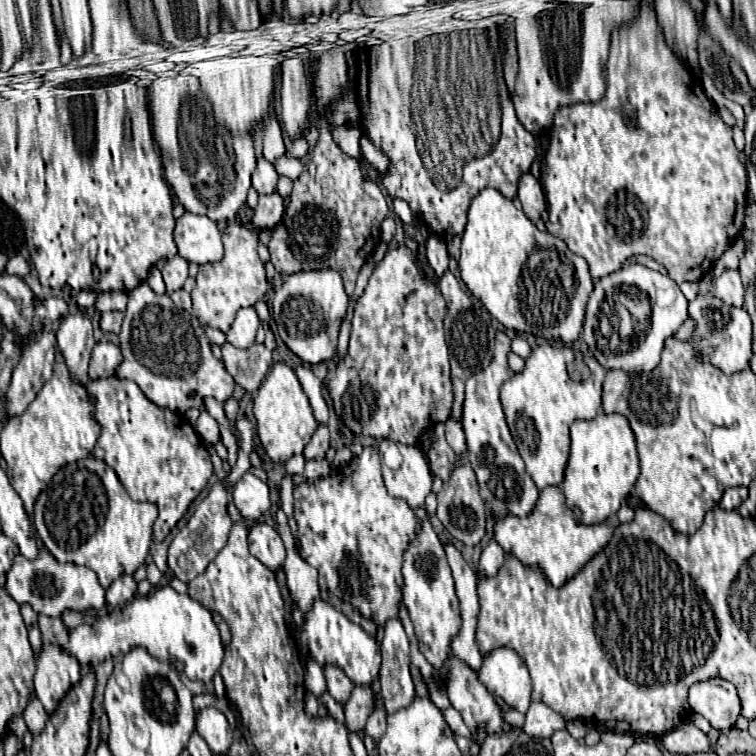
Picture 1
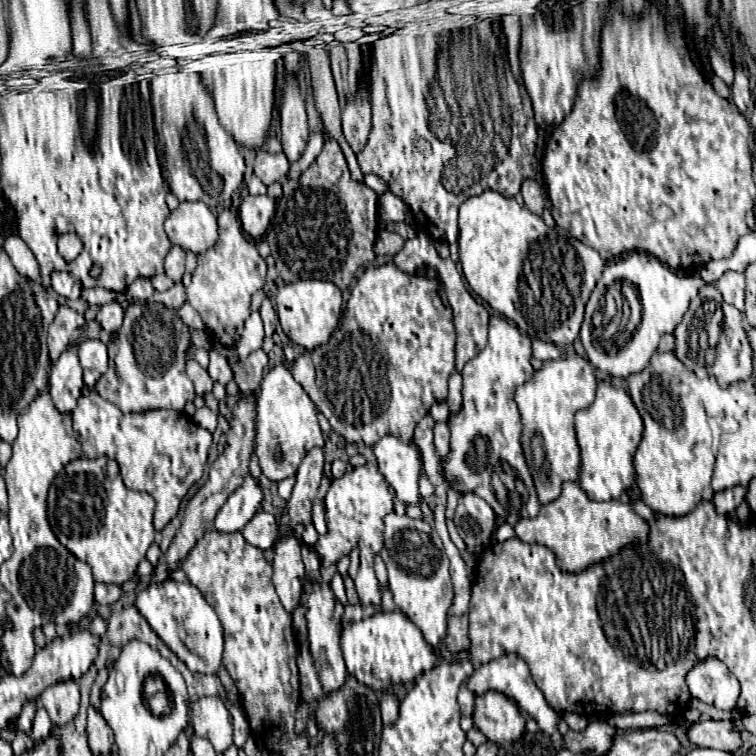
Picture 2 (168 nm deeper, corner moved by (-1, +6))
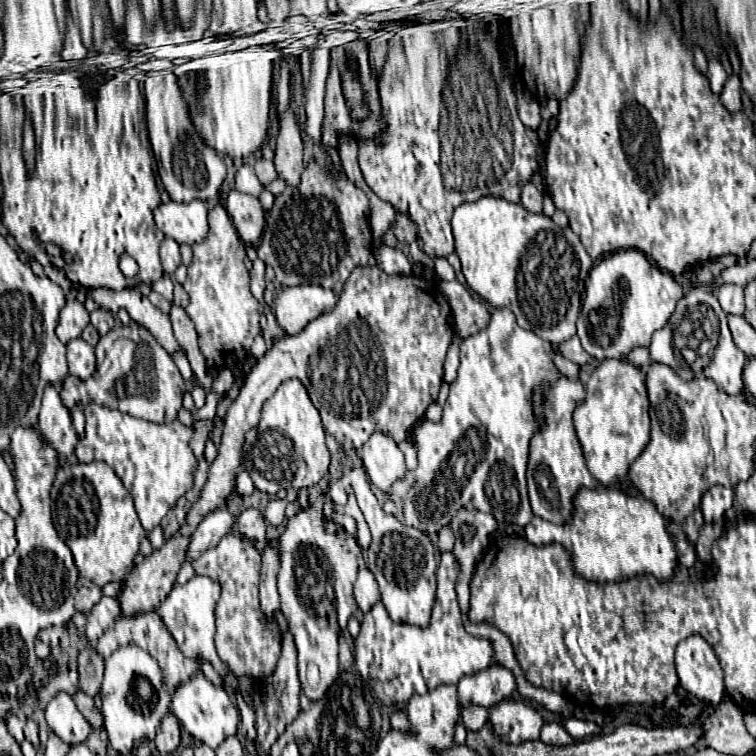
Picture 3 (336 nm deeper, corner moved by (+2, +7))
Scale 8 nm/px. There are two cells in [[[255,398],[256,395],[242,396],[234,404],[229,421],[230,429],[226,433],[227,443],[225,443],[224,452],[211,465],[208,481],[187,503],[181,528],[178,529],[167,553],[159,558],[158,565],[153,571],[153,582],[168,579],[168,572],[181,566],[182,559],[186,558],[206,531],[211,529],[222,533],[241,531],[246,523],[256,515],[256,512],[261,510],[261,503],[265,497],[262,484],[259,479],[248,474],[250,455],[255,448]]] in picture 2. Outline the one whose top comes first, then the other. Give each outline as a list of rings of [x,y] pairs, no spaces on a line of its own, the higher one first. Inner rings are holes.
[[[256,395],[242,396],[237,401],[231,413],[230,429],[227,431],[227,443],[223,454],[219,455],[211,465],[208,481],[202,486],[198,493],[190,499],[185,508],[185,517],[181,528],[178,529],[174,540],[170,544],[166,554],[163,554],[159,558],[158,565],[156,565],[153,571],[153,582],[165,581],[169,578],[168,572],[170,570],[179,568],[181,566],[182,559],[186,558],[186,555],[191,549],[199,542],[199,539],[203,537],[206,531],[213,529],[214,518],[218,514],[218,510],[224,505],[224,502],[228,500],[228,496],[236,490],[238,486],[243,483],[244,477],[248,474],[250,455],[255,448],[255,417],[256,417]]]
[[[246,474],[243,483],[224,502],[214,518],[213,529],[222,533],[241,531],[246,523],[261,510],[265,493],[259,479]]]

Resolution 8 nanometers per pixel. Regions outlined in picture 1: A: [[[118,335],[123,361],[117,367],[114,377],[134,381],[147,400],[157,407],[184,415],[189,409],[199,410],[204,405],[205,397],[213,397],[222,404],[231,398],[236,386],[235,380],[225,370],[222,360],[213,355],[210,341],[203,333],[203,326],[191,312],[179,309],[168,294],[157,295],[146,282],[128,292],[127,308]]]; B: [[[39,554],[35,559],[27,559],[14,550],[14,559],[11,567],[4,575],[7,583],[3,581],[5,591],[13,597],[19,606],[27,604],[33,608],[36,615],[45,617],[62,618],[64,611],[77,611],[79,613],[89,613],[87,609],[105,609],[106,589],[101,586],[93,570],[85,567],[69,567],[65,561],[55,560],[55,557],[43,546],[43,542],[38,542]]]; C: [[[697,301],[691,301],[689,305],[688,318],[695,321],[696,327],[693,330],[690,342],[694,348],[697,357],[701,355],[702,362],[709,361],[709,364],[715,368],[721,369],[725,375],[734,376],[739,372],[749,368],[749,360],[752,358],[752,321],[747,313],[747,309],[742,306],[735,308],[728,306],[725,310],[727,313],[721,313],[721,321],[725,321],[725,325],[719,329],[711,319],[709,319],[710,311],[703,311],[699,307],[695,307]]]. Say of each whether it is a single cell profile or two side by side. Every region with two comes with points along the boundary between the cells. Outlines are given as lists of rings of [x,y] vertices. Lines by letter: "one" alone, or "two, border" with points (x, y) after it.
A: one
B: one
C: one

